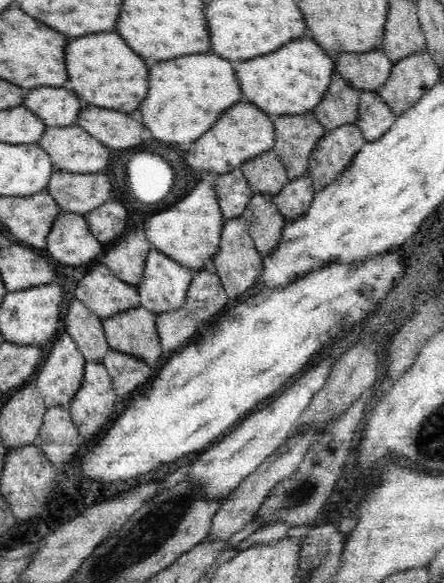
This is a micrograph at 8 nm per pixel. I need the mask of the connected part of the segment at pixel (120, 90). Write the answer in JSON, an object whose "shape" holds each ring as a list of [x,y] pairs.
{"shape":[[[99,32],[91,36],[79,36],[67,44],[68,91],[73,91],[85,104],[115,108],[119,112],[135,112],[147,98],[149,70],[143,58],[139,58],[119,34]]]}

